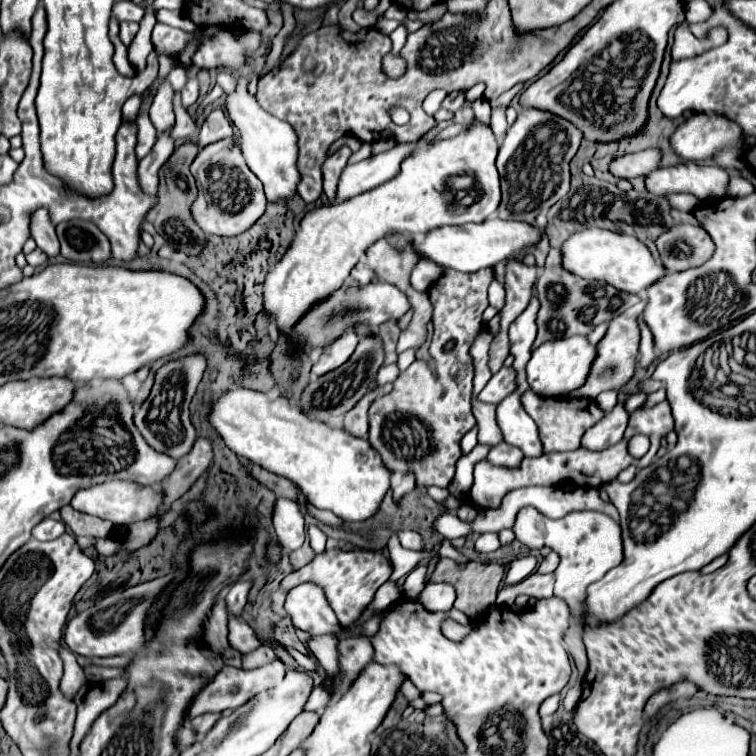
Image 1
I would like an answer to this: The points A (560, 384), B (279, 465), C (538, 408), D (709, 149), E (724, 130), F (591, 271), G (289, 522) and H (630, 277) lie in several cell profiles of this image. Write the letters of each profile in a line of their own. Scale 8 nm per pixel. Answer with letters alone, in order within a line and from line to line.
A
B
C
D E
F H
G

